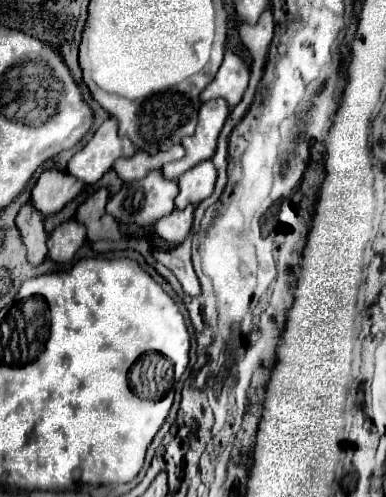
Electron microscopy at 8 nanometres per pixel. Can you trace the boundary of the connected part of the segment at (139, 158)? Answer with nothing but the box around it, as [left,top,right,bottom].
[114,144,184,182]

